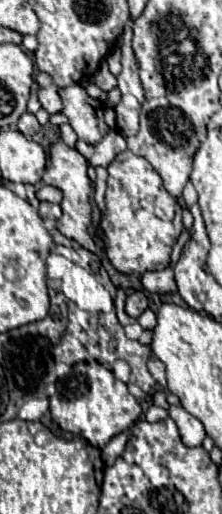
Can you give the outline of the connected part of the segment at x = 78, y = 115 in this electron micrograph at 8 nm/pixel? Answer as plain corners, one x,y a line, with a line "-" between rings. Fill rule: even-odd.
80,83
68,85
66,89
60,89
58,93
64,103
62,113
68,117
78,139
82,139
90,145
98,143
102,139
100,119
98,119
98,111
102,109
102,103
92,99

